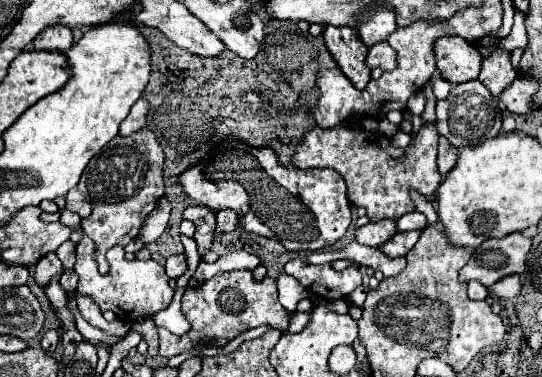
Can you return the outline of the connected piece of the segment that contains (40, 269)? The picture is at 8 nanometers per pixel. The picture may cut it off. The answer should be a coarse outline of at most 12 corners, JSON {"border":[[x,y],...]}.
{"border":[[47,253],[35,265],[33,281],[45,289],[53,275],[63,275],[63,263]]}

